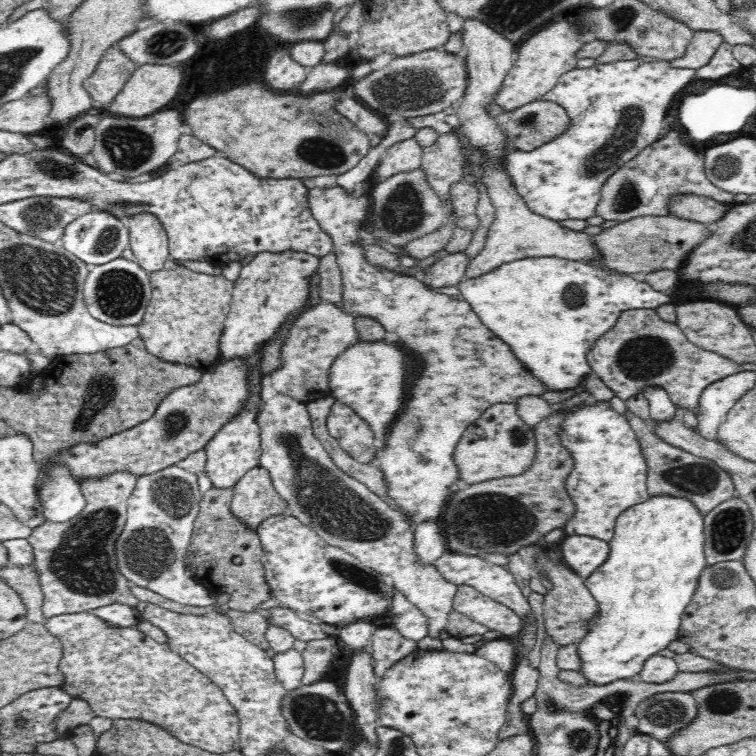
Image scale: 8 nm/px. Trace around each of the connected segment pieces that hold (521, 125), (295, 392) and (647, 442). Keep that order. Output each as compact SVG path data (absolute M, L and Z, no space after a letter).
M542 99L520 106L508 114L504 126L507 140L522 152L532 152L564 135L572 125L566 110Z
M323 301L312 304L300 312L296 322L293 322L292 328L288 330L288 340L284 342L281 353L282 366L270 375L274 390L277 390L278 393L290 395L290 397L303 403L330 394L329 386L327 386L329 366L338 355L344 354L344 350L348 350L350 346L354 346L354 343L359 341L355 317L354 314L347 313L340 306Z
M629 410L625 417L636 433L641 455L644 456L646 461L648 478L646 486L648 486L649 496L676 495L676 497L686 498L698 507L702 515L710 512L730 497L737 496L731 476L716 463L713 463L712 460L693 458L689 452L664 442L649 428L648 421L642 420Z

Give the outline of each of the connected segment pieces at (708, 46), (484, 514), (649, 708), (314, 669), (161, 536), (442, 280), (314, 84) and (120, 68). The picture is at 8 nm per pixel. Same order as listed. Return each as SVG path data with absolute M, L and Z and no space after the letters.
M694 31L682 58L670 60L673 68L688 68L694 71L706 66L724 37L716 31Z
M570 407L562 408L546 418L540 419L535 426L536 456L532 466L516 477L502 477L473 485L462 486L458 492L452 493L445 506L439 522L447 540L447 551L478 556L484 559L487 554L510 556L522 546L542 545L543 537L554 528L563 528L565 522L572 518L576 505L566 492L565 481L574 468L572 453L560 441L560 426L566 420Z
M676 691L652 694L635 708L639 734L648 734L666 744L680 728L685 727L697 713L697 702L689 692Z
M334 637L322 640L308 640L306 648L302 650L302 658L305 664L305 674L302 685L312 685L321 682L330 668L332 661L343 652L341 643Z
M177 464L167 466L157 473L137 476L134 490L127 500L125 527L116 542L118 570L131 584L152 590L184 606L206 608L214 604L214 594L186 572L185 562L191 546L193 524L199 511L201 497L197 476L184 471Z
M464 251L447 253L445 257L431 264L419 277L426 286L434 290L442 286L457 286L463 281L468 265L468 256Z
M335 62L319 63L308 68L308 76L300 84L300 90L304 92L304 96L318 94L318 92L330 92L330 90L340 88L340 84L346 82L352 72L353 70L340 68Z
M112 46L103 54L93 74L86 78L84 87L94 103L104 110L122 91L137 68L122 49Z

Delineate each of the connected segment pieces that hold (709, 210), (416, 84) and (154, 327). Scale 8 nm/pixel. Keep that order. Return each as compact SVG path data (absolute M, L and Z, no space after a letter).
M676 194L671 199L668 214L680 219L692 219L692 221L714 224L716 220L724 218L734 204L723 204L697 194Z
M442 48L434 50L423 50L422 52L404 55L403 57L393 56L392 62L382 70L373 71L362 80L354 84L354 94L363 104L368 104L370 108L376 109L379 113L391 117L403 117L404 119L416 116L426 116L432 114L442 115L448 107L452 107L455 102L465 96L468 87L468 70L465 59L460 59L464 55L454 55L446 53Z
M170 260L162 270L149 273L151 301L138 324L145 349L166 362L185 364L208 371L220 356L220 338L231 307L233 282L224 275L194 272Z

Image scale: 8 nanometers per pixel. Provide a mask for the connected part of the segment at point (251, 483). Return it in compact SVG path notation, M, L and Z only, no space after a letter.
M260 466L248 470L234 484L230 509L244 525L254 530L265 518L287 513L284 499L273 488L268 471Z

